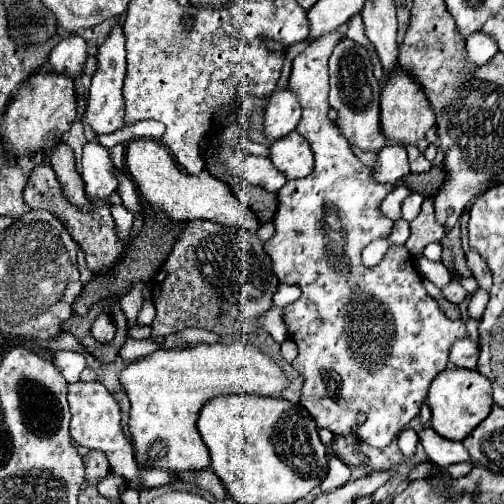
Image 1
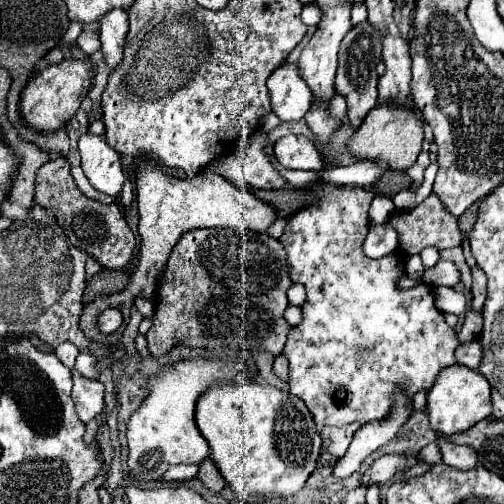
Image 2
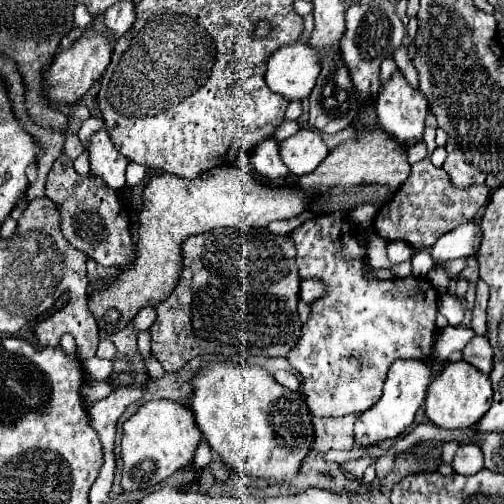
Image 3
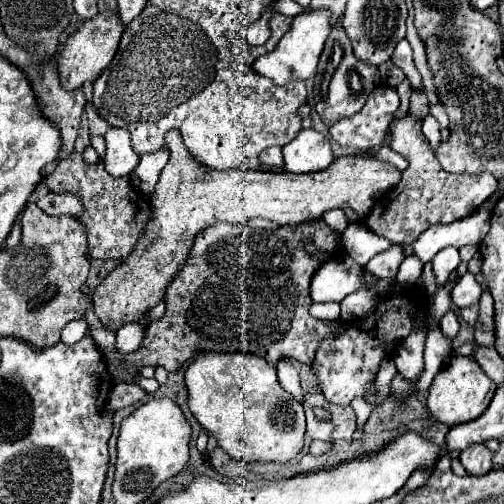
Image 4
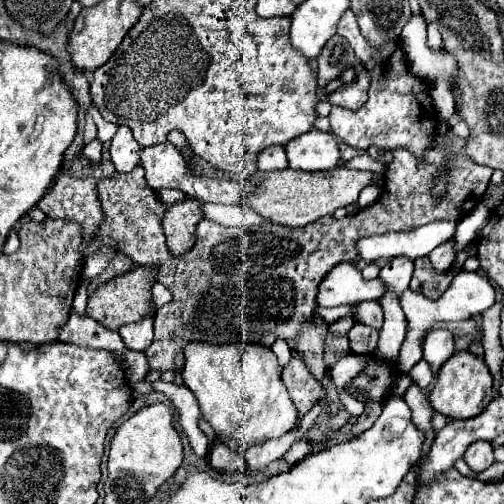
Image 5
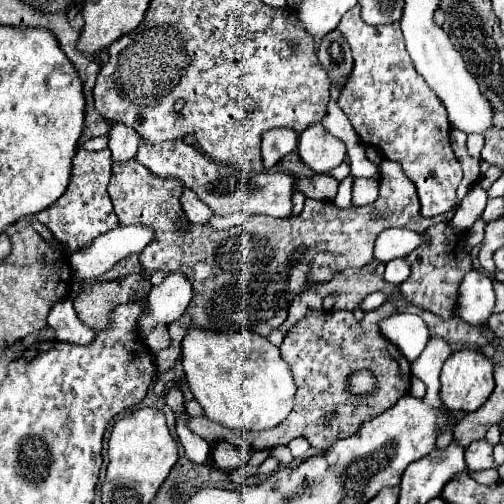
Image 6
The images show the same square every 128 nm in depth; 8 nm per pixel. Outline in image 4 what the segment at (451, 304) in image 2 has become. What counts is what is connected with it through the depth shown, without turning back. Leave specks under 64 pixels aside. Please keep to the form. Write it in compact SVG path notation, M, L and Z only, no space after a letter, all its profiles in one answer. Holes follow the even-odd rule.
M450 310L450 312L446 312L444 316L442 316L442 320L440 320L440 328L442 328L442 332L448 336L448 338L454 338L456 334L458 334L458 316L454 314L454 310Z

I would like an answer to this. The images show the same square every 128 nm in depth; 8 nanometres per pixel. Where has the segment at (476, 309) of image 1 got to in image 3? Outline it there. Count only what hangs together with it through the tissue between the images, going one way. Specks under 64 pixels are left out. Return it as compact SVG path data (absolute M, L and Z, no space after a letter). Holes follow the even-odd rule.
M448 326L438 332L436 336L436 346L432 358L436 362L446 362L448 356L456 350L464 350L464 346L474 338L476 334L470 328L464 326Z

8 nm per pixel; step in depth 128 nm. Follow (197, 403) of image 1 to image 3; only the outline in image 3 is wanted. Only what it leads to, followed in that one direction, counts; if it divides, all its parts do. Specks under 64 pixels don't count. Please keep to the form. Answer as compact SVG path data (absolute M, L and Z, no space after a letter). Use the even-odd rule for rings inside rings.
M150 400L124 422L122 436L122 490L134 492L138 488L156 486L176 470L188 466L196 454L202 434L194 422L192 410L176 400Z

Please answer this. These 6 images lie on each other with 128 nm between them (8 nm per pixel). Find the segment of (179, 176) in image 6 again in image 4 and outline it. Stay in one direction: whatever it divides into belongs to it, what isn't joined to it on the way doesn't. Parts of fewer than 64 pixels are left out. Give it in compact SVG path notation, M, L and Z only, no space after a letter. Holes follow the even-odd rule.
M158 150L158 152L152 152L152 154L140 156L140 162L134 168L134 174L140 178L140 188L146 194L154 190L154 186L158 182L158 176L168 162L168 156L170 156L170 152L166 152L166 150Z

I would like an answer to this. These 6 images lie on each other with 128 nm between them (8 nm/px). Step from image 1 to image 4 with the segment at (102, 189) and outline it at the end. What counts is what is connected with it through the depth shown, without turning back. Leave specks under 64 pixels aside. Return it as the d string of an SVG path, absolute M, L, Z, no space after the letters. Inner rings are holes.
M110 128L104 134L106 140L106 154L102 158L102 164L106 172L114 178L130 176L130 172L138 164L136 152L132 152L130 146L130 134L124 128Z

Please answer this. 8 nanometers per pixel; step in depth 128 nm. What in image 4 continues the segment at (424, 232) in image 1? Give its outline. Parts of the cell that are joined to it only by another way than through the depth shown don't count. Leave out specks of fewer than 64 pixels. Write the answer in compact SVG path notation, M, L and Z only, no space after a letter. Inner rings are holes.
M412 114L396 118L388 126L390 148L400 152L410 166L402 172L402 180L396 188L388 190L380 200L376 200L372 212L366 216L364 224L392 244L408 246L420 236L422 230L428 230L434 224L448 224L460 218L470 216L484 200L492 196L498 186L498 180L492 174L450 174L444 172L436 156L428 148L428 140L420 130L420 120Z

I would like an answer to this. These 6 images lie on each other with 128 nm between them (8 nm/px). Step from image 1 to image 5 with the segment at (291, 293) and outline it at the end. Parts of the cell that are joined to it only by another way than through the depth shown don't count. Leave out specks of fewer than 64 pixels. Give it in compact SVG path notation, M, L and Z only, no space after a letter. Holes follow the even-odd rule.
M340 262L320 282L316 304L324 308L340 304L358 304L362 300L380 300L384 296L384 282L380 278L366 280L354 262ZM458 272L452 278L452 284L448 286L448 290L444 292L444 296L440 296L438 300L428 300L418 292L406 290L400 294L400 306L406 314L408 320L408 332L406 332L406 340L400 348L400 356L396 360L396 366L400 372L410 372L412 366L422 358L422 348L420 344L424 342L424 336L428 334L428 330L432 330L438 322L456 322L456 320L468 320L476 314L482 314L484 310L488 310L494 304L494 286L488 282L488 278L480 276L478 272Z

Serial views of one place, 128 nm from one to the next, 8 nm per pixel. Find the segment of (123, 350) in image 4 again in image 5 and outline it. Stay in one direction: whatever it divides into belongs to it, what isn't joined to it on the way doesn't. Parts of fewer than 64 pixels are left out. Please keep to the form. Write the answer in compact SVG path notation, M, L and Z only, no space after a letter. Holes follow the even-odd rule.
M146 316L140 322L134 322L134 324L128 324L128 326L120 328L118 332L120 332L124 344L130 350L140 350L140 352L146 350L152 342L152 322L154 322L154 318Z

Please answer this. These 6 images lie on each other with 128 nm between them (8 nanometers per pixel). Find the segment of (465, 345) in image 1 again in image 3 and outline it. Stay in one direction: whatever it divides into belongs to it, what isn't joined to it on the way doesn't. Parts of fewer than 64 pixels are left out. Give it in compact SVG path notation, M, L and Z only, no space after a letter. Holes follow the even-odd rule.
M486 336L472 338L466 346L466 352L462 350L462 360L472 364L474 368L478 368L484 374L490 374L490 370L492 370L492 348L490 348Z

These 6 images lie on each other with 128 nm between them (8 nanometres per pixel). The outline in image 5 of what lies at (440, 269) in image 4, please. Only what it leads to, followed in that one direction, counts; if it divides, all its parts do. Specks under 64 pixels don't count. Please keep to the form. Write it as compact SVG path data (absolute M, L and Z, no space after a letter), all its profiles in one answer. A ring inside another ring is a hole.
M478 204L472 214L464 216L464 220L460 220L456 236L454 236L454 252L462 252L472 240L478 238L482 226L488 222L488 210L484 208L484 204Z

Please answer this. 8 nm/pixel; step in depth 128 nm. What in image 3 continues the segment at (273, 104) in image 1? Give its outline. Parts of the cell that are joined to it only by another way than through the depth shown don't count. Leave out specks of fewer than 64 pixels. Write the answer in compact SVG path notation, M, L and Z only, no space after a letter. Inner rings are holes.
M298 40L270 56L266 86L288 102L302 102L310 96L318 74L320 68L316 64L316 52Z

